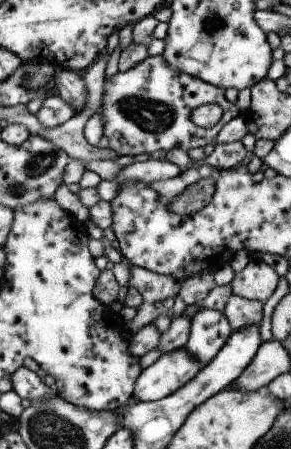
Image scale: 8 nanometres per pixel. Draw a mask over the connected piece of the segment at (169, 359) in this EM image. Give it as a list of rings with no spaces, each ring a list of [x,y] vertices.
[[[184,348],[160,354],[136,378],[132,396],[140,402],[159,400],[190,381],[200,368],[201,363]]]

